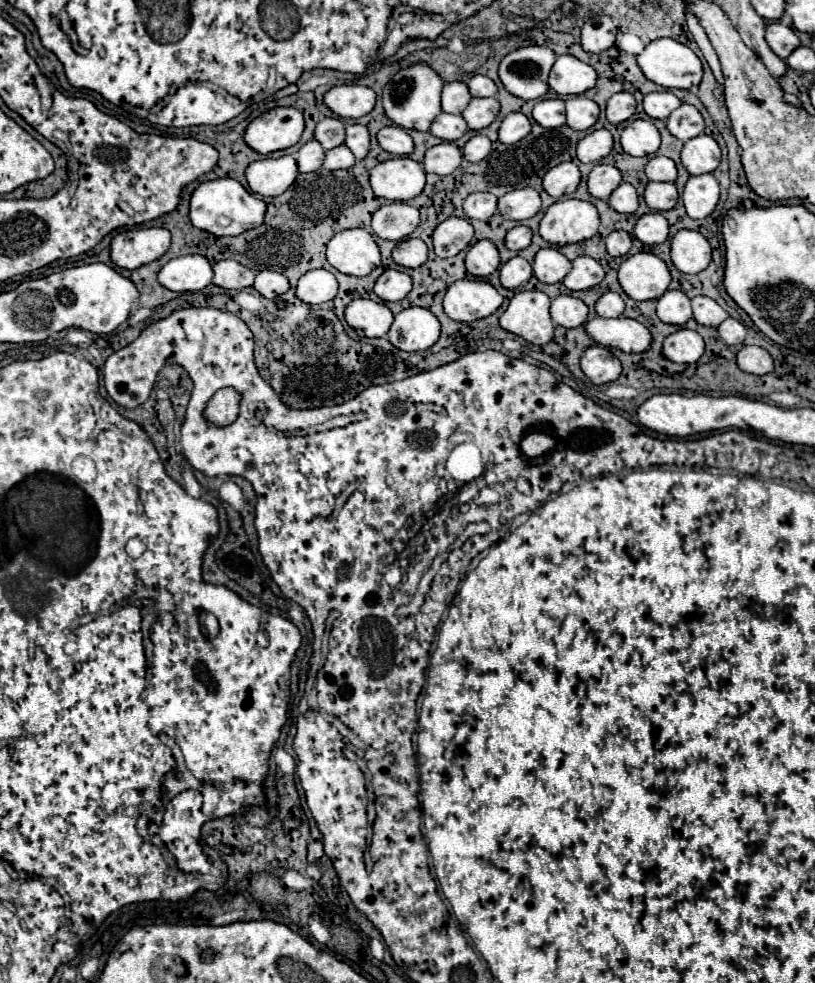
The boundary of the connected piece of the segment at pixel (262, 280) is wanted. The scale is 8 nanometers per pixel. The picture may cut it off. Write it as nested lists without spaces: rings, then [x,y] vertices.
[[[264,270],[264,272],[258,272],[258,274],[256,274],[254,290],[256,290],[258,294],[262,294],[264,298],[276,298],[276,296],[284,294],[288,288],[290,288],[288,278],[286,278],[284,274],[280,274],[280,272]]]

